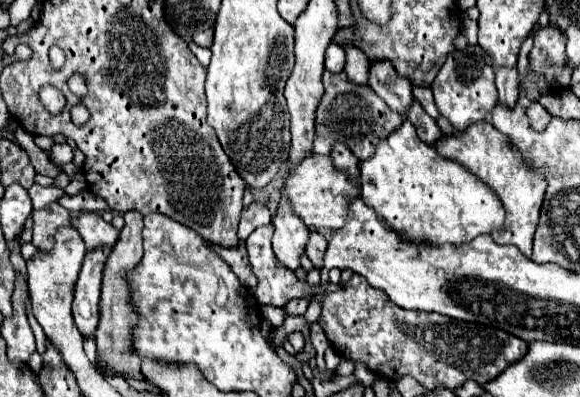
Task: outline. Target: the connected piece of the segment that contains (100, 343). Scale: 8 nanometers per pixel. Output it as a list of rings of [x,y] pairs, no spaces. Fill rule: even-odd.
[[[127,211],[123,215],[125,227],[119,231],[117,247],[113,247],[111,255],[107,257],[105,269],[103,269],[103,285],[101,285],[101,319],[95,333],[99,359],[105,365],[107,373],[129,373],[137,379],[141,379],[141,359],[133,351],[132,329],[139,321],[137,313],[133,311],[133,305],[129,303],[129,287],[125,283],[125,273],[131,271],[143,257],[143,243],[141,243],[141,229],[143,229],[143,215],[139,211]]]

